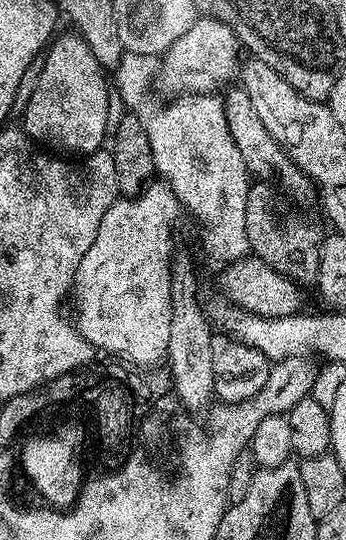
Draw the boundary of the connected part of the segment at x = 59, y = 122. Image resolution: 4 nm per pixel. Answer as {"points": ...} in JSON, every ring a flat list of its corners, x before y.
{"points":[[77,32,65,34,62,38,60,38,60,36,54,37,52,41,50,41,44,53,46,56,46,64,43,67,43,72,40,73,39,84,36,85,35,92,32,93,31,100,27,103,27,108,23,115,23,121,25,121,25,123,23,123,23,129,34,142,40,144,42,147,48,148,50,151,60,152,65,156,88,156,93,154,95,151,102,149,102,147,106,145,107,135,111,130,111,122,109,124,109,90,111,94,111,82,110,79,109,82,105,79,105,76,107,76,107,70,101,66,99,60,97,60,94,53,91,52,91,48,88,46,87,42,85,42,81,35]]}

